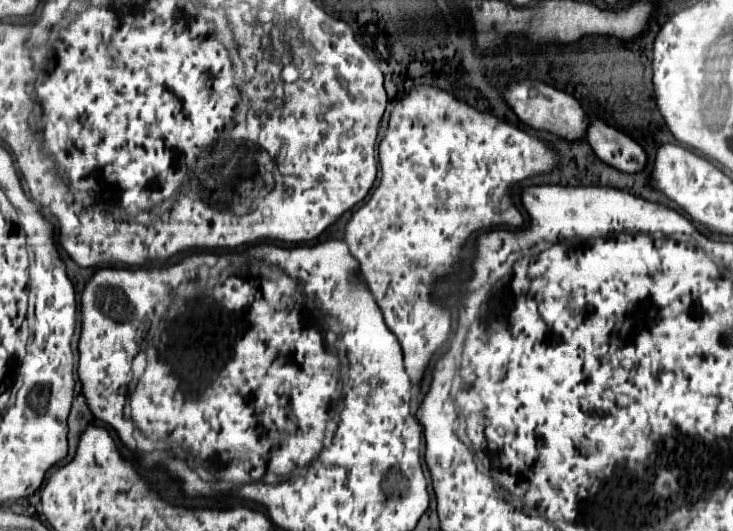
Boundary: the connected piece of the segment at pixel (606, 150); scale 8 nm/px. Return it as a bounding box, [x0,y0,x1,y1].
[587,119,647,173]

